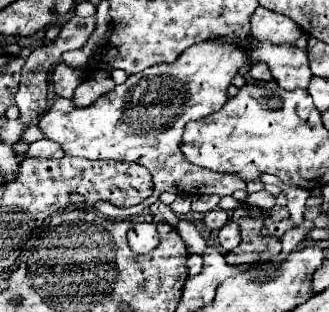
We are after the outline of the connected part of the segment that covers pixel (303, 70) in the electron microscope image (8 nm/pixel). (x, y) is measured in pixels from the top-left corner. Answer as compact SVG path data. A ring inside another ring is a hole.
M268 42L250 44L248 48L252 50L252 62L264 62L270 66L270 72L282 90L296 90L308 86L312 72L304 50L296 46L272 46Z

